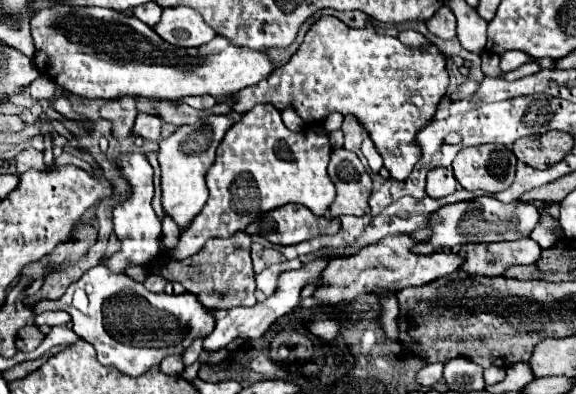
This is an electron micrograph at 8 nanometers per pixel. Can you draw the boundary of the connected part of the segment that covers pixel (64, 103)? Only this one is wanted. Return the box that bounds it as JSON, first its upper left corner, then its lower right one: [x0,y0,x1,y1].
[55,97,83,121]

